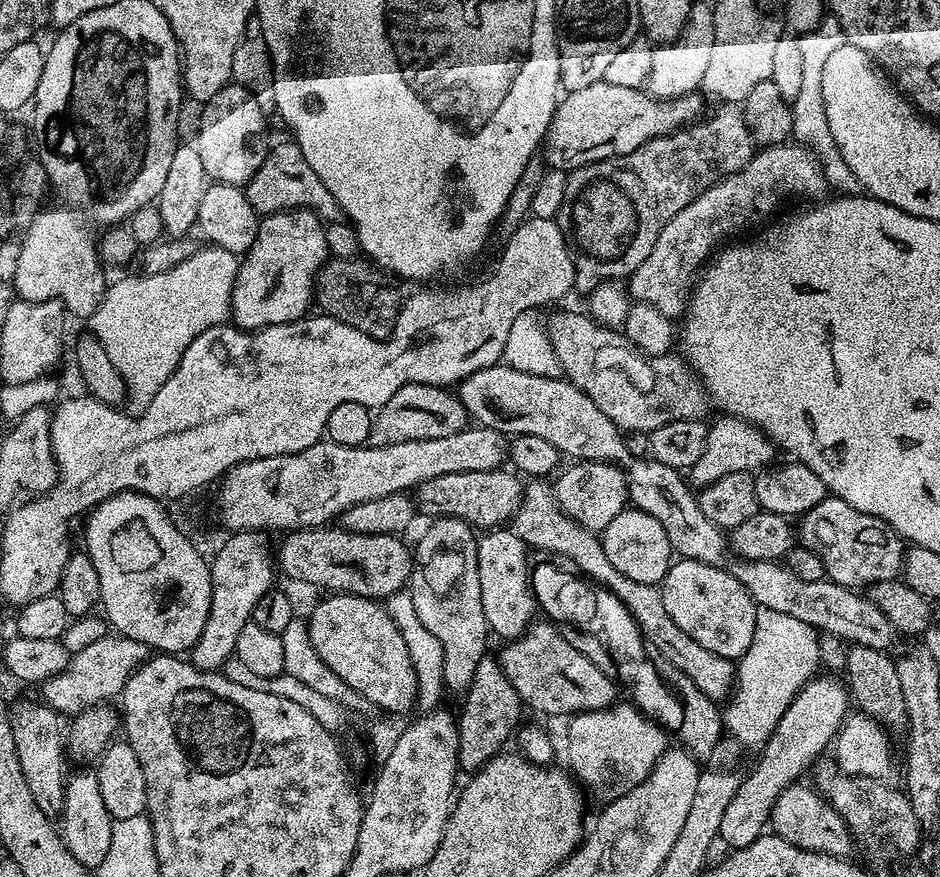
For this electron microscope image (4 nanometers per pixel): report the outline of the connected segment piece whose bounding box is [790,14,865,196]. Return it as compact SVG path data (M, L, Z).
M825 15L820 25L812 32L799 37L800 42L800 85L796 88L796 97L791 97L792 105L792 135L804 147L816 153L824 171L824 181L833 193L842 196L865 195L862 182L858 182L858 174L850 170L846 158L842 158L842 150L834 142L834 134L830 134L830 121L826 118L826 101L822 98L822 66L826 66L830 54L838 50L838 46L846 43L844 31L836 17Z

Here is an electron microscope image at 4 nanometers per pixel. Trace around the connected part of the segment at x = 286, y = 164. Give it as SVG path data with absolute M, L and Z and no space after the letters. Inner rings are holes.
M295 142L288 144L273 143L268 150L268 157L258 166L256 173L243 185L246 198L250 206L258 214L271 214L273 212L291 212L293 208L307 208L315 212L321 221L339 221L342 213L340 203L326 190L326 182L314 174L314 166L306 162L302 150Z

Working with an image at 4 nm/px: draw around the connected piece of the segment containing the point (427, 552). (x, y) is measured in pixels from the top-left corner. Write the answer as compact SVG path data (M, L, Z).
M441 515L431 521L432 525L425 530L414 544L414 563L410 581L410 595L414 602L414 610L418 610L418 619L422 626L442 642L442 670L444 671L444 687L450 693L463 694L467 692L470 682L474 678L474 670L478 670L478 662L489 651L487 636L490 629L486 622L486 614L482 610L482 590L478 582L478 554L477 541L472 540L474 528L465 520L456 516Z

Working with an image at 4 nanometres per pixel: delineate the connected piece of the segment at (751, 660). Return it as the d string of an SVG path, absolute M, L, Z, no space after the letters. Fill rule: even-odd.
M757 607L754 638L750 642L746 654L741 656L738 661L734 677L734 691L722 708L722 724L727 735L729 732L742 747L759 749L763 746L778 726L782 714L786 714L790 702L794 702L800 689L813 679L814 673L817 671L817 669L815 670L816 636L818 637L817 629L811 628L806 622L792 620L790 614L778 614L778 610Z

